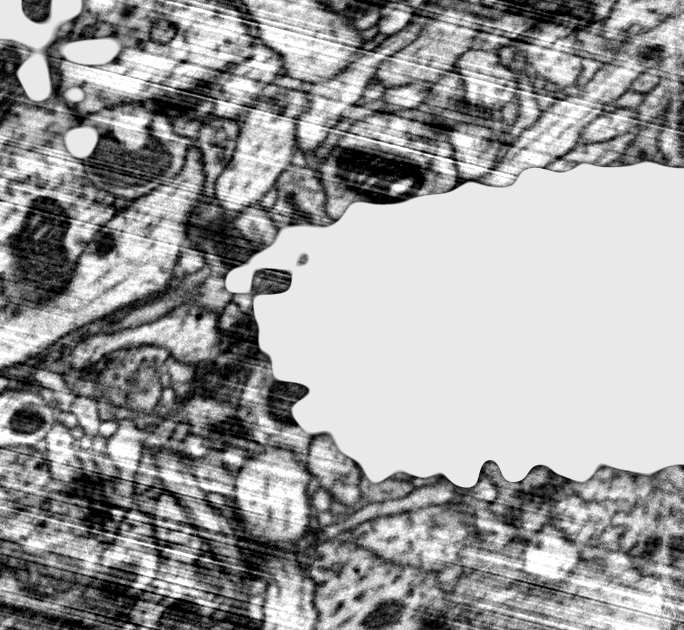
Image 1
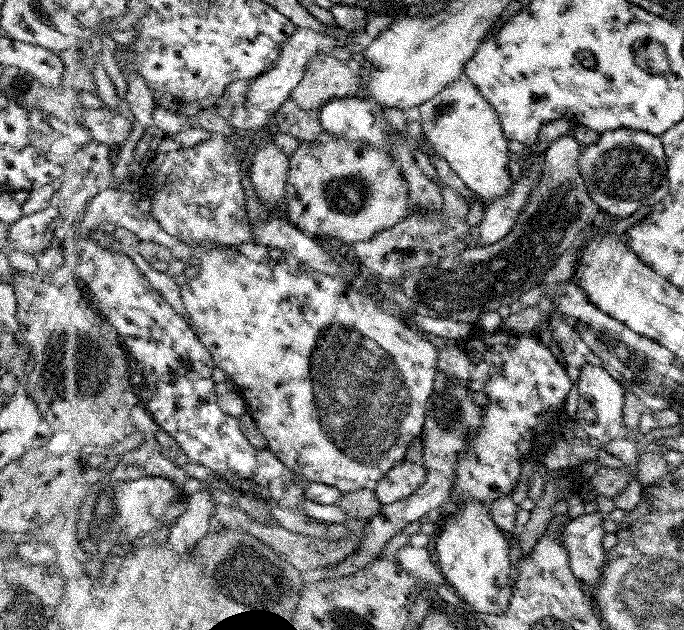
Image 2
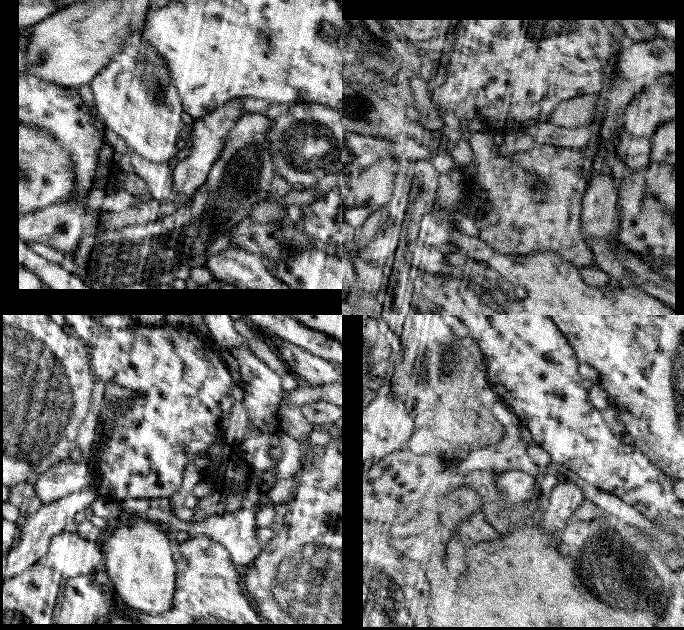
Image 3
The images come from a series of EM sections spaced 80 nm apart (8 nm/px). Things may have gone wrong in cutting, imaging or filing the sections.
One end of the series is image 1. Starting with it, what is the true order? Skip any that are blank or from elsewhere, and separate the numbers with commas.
1, 2, 3

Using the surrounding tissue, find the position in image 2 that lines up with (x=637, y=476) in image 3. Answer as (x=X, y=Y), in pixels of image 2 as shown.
(x=274, y=479)

